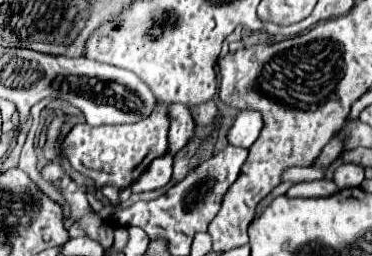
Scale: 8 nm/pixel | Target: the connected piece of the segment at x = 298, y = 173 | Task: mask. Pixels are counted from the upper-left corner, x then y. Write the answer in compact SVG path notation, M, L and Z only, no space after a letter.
M289 167L285 169L283 177L281 177L281 183L285 181L313 181L313 179L321 179L325 173L325 169L319 169L319 167Z

